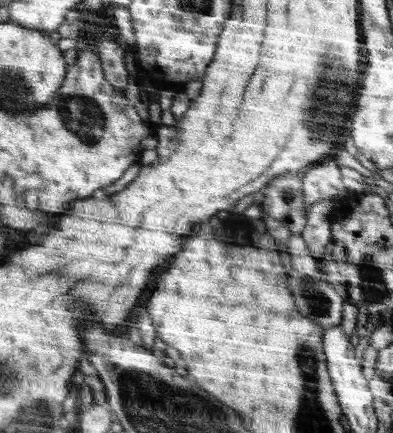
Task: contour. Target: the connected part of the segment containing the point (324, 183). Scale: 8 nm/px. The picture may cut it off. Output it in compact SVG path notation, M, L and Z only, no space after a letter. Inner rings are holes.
M325 159L323 163L304 171L302 177L303 199L307 211L314 203L322 199L329 199L335 195L346 196L346 189L341 181L340 166L331 159Z

